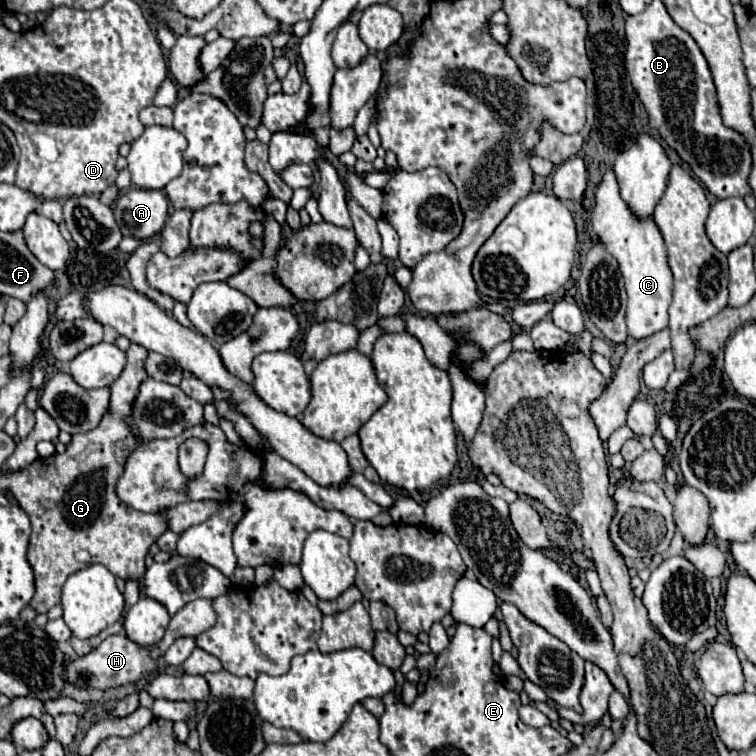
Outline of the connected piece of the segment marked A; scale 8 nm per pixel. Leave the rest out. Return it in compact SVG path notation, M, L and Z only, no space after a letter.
M132 188L114 202L114 216L122 236L150 240L164 228L168 218L168 198L160 190Z

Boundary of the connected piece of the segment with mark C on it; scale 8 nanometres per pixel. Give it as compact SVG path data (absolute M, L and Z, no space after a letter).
M608 168L602 182L596 186L596 204L590 218L592 230L598 242L606 246L606 252L618 260L628 304L626 304L626 326L632 340L648 338L668 326L668 308L672 304L672 272L666 260L664 238L654 222L654 218L638 218L634 210L622 200L616 174Z

